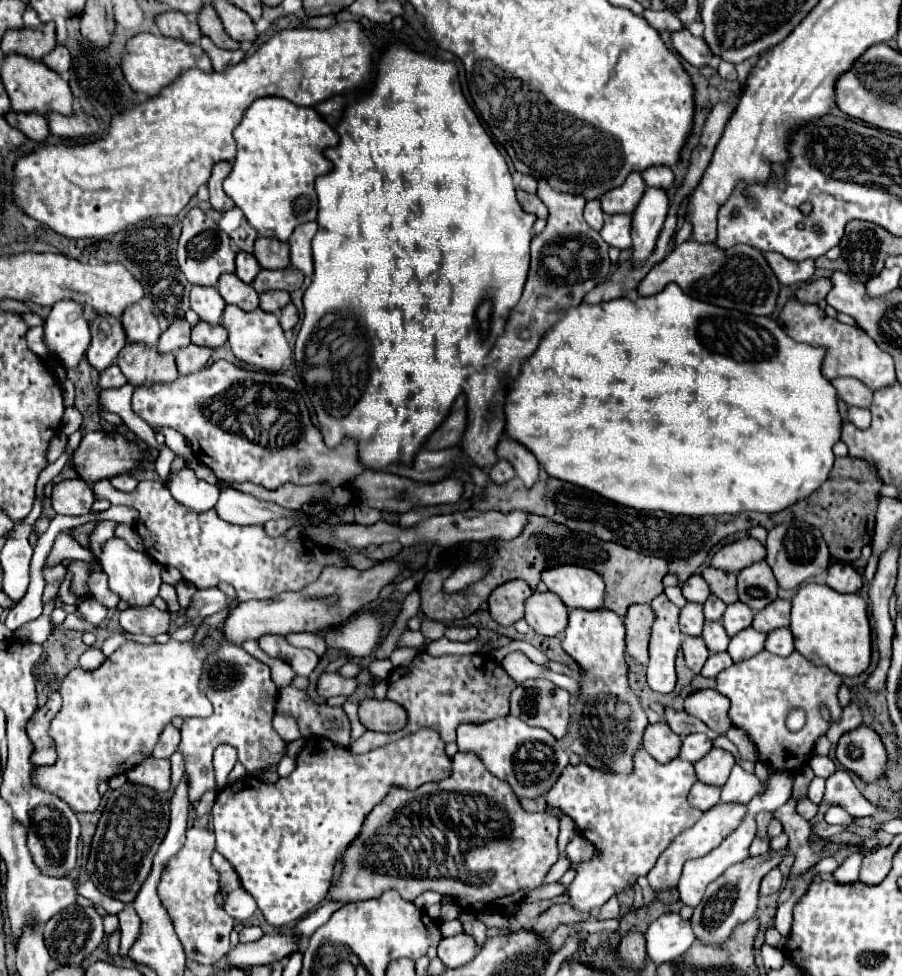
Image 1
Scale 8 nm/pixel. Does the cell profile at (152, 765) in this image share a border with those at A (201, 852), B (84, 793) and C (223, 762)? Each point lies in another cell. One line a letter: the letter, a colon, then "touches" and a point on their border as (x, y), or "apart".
A: apart
B: touches (139, 763)
C: apart

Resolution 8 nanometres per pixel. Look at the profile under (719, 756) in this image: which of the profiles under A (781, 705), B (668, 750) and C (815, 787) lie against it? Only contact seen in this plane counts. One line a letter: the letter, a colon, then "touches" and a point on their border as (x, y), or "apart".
A: apart
B: apart
C: apart

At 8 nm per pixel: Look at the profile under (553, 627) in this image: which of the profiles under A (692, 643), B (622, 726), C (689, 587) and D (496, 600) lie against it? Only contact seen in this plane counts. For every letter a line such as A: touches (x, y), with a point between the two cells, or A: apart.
A: apart
B: touches (567, 622)
C: apart
D: touches (524, 604)

